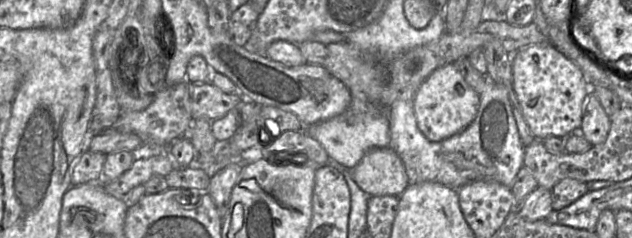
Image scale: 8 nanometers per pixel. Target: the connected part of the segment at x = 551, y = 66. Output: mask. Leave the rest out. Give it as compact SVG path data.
M551 43L519 49L512 59L513 89L536 139L566 138L580 128L590 86L580 68Z

